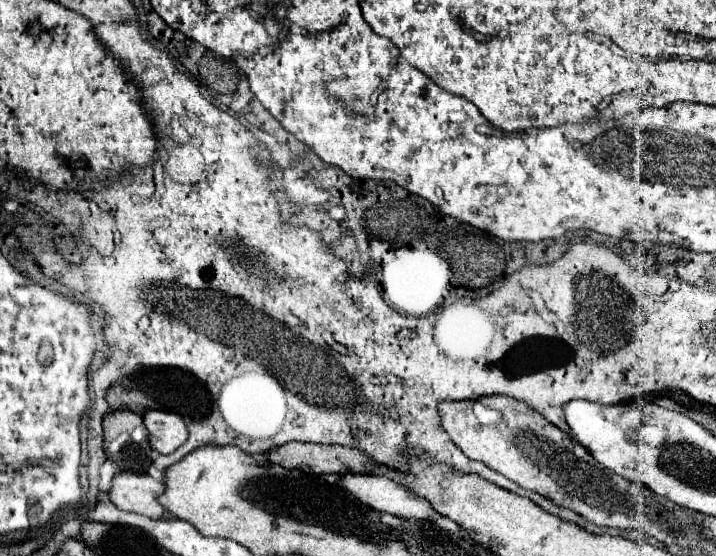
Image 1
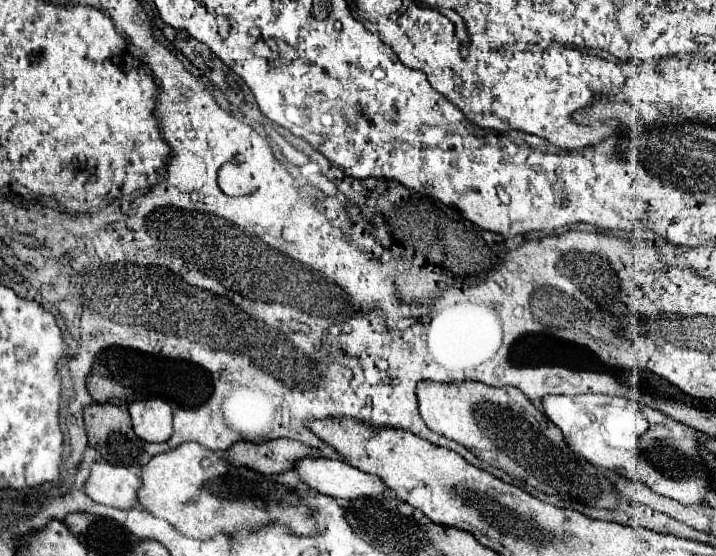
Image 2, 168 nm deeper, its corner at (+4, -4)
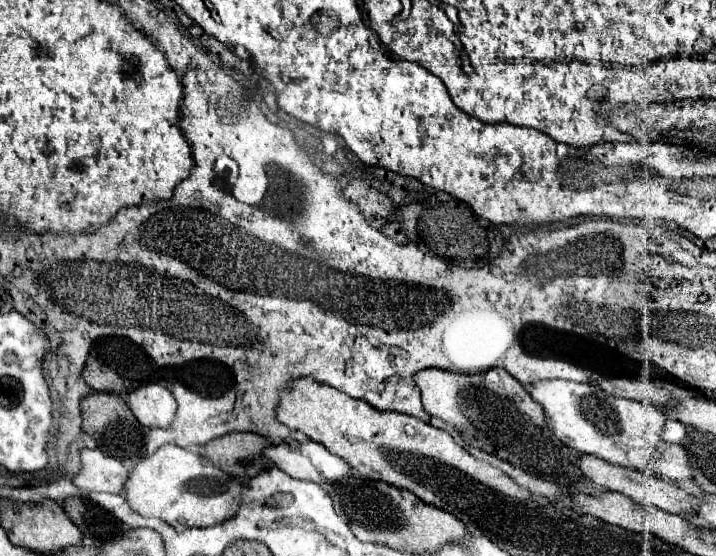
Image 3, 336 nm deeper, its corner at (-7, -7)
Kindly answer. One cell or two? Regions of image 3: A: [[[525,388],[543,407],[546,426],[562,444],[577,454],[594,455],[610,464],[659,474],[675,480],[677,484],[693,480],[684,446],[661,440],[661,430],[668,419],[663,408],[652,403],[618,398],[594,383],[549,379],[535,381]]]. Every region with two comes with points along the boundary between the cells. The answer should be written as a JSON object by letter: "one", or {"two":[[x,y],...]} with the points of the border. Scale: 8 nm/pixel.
{"A":"one"}

